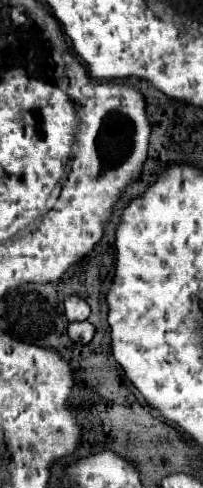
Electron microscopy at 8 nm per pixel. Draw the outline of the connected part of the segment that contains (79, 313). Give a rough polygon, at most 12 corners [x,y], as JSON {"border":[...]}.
{"border":[[79,296],[65,298],[69,322],[87,320],[89,304]]}

